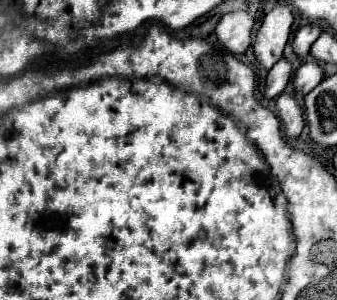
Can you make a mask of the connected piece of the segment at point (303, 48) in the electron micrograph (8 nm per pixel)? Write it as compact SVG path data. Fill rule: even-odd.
M305 24L305 26L301 26L295 32L295 38L293 38L293 50L295 50L295 54L305 56L309 52L311 44L319 38L319 34L321 34L321 26L319 24Z

